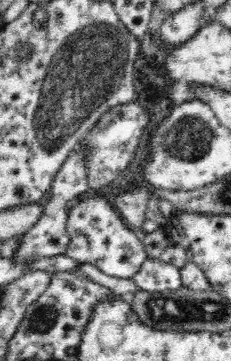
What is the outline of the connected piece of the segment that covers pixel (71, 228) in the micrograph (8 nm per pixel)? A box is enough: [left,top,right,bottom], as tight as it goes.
[65,193,147,279]

